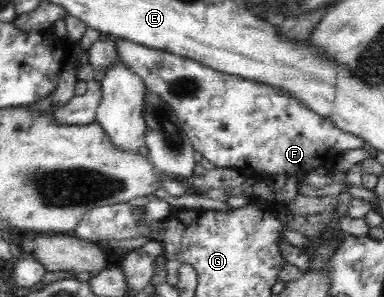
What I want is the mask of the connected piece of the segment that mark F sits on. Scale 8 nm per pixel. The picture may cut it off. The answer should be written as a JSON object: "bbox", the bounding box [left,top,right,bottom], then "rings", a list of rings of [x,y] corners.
{"bbox":[115,39,363,204],"rings":[[[115,39],[115,49],[117,49],[117,57],[121,57],[146,81],[148,90],[158,94],[171,106],[195,150],[201,152],[203,157],[218,168],[235,168],[239,172],[251,170],[259,178],[263,178],[263,182],[267,182],[267,178],[270,182],[271,176],[285,176],[283,202],[287,204],[293,198],[298,199],[297,184],[305,184],[305,178],[309,172],[317,168],[331,168],[342,152],[363,148],[362,137],[343,132],[328,118],[319,116],[299,100],[293,99],[287,91],[256,83],[254,80],[228,75],[196,60],[147,48],[125,39]]]}

